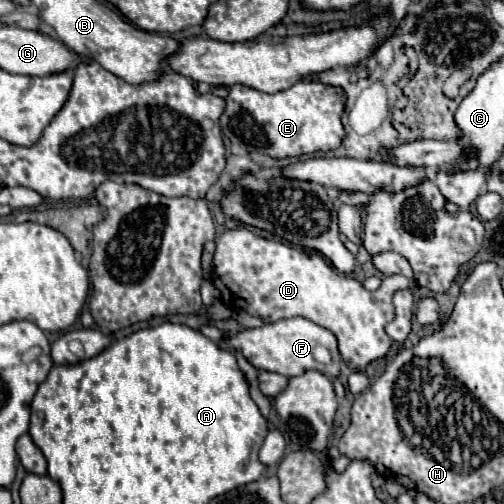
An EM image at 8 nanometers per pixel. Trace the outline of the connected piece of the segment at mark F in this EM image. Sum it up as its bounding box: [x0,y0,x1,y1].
[222,318,340,378]

